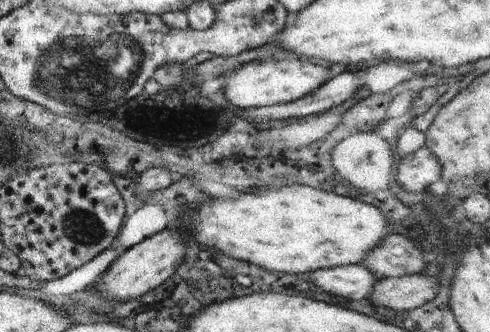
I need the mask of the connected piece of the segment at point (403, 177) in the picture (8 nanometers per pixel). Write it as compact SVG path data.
M424 145L420 150L397 160L394 173L402 189L424 194L430 184L440 179L441 166Z

